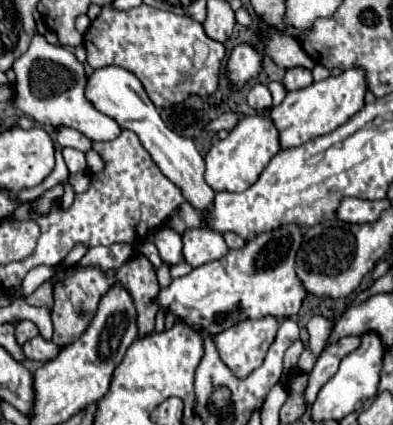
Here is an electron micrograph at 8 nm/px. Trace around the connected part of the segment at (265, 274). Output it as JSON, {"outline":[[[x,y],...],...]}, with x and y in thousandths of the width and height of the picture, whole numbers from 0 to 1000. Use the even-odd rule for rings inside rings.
{"outline":[[[756,525],[710,529],[695,544],[659,548],[649,562],[628,567],[623,581],[588,586],[573,605],[491,633],[471,652],[440,656],[425,680],[410,680],[399,713],[415,727],[430,722],[445,746],[461,746],[476,760],[511,774],[517,788],[552,788],[552,784],[573,779],[573,769],[588,769],[593,760],[608,760],[623,751],[654,751],[654,746],[674,746],[674,741],[695,741],[710,755],[720,755],[730,746],[751,746],[766,727],[771,704],[781,699],[781,680],[771,675],[771,666],[756,652],[756,619],[751,619],[756,591],[766,586],[766,567],[771,567],[771,544]]]}

